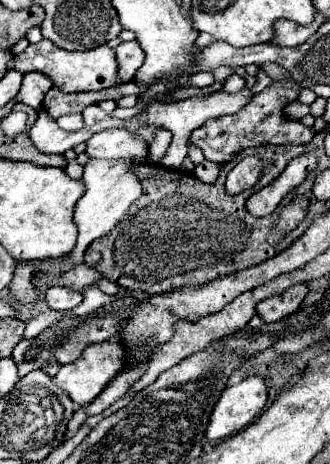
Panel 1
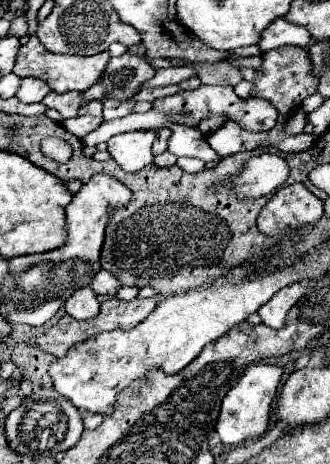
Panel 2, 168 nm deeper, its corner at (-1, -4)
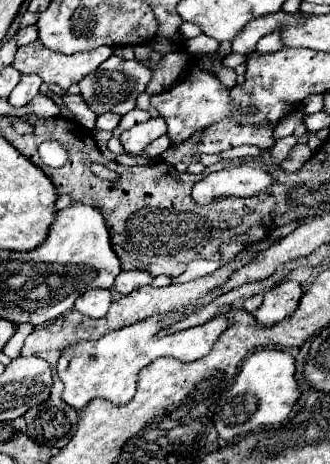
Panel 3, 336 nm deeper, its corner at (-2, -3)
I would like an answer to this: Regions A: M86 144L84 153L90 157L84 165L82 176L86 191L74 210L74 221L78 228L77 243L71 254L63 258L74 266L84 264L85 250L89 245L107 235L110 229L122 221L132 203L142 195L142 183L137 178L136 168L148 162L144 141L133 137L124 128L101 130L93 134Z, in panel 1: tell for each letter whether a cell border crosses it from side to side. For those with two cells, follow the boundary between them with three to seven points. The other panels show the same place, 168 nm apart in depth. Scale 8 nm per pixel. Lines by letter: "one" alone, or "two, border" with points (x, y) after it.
A: two, border (146, 155), (129, 157), (127, 159), (90, 158)

